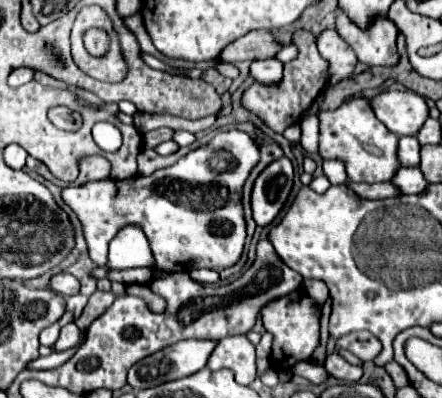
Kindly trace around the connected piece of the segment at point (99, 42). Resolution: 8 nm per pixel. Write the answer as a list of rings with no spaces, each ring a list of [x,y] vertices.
[[[92,28],[84,34],[86,50],[94,56],[102,56],[109,47],[109,37],[103,29]]]

